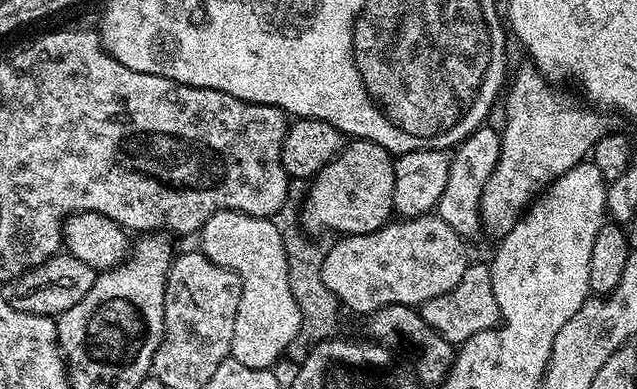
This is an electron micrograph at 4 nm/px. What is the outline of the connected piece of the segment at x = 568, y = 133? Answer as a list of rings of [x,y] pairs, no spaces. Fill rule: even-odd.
[[[527,63],[524,64],[524,69],[514,70],[513,76],[509,81],[509,88],[505,93],[505,101],[507,97],[507,122],[501,125],[501,136],[499,142],[501,143],[501,151],[499,152],[499,159],[497,161],[497,167],[493,171],[493,175],[489,175],[489,183],[485,183],[485,191],[481,195],[481,211],[479,212],[479,223],[484,234],[488,233],[489,236],[495,237],[494,239],[503,238],[509,231],[513,231],[513,227],[518,223],[519,218],[527,212],[529,206],[542,194],[543,190],[547,188],[548,185],[552,185],[557,177],[565,175],[565,171],[569,171],[574,167],[574,165],[580,164],[584,160],[583,157],[592,152],[595,148],[595,143],[602,139],[604,135],[612,132],[613,125],[606,112],[596,111],[594,108],[586,107],[587,109],[582,109],[579,105],[574,105],[567,97],[562,97],[561,94],[555,90],[556,86],[552,82],[548,81],[534,65]]]

